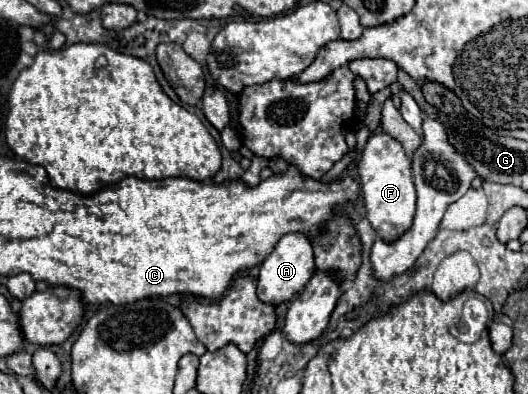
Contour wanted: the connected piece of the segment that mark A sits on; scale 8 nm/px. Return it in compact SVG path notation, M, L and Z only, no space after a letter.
M301 232L285 234L277 242L277 246L273 248L273 252L261 264L257 294L259 294L259 298L263 302L269 302L269 304L289 302L291 298L295 298L305 288L305 284L315 274L315 270L317 268L315 268L315 258L313 258L313 244L311 244L309 236L305 236Z

